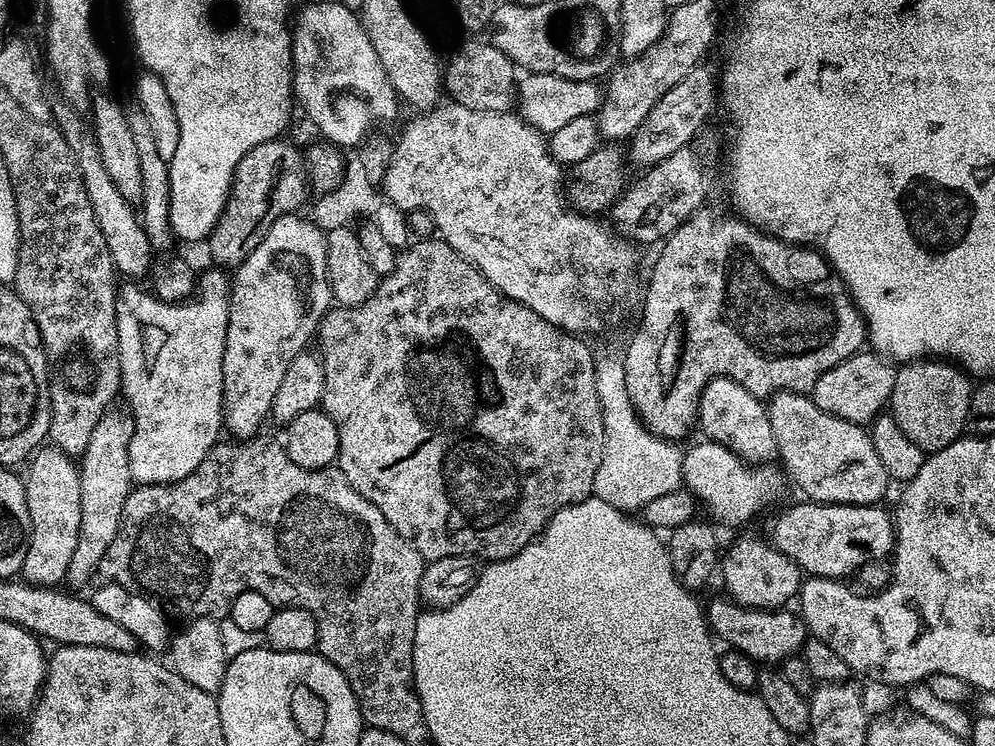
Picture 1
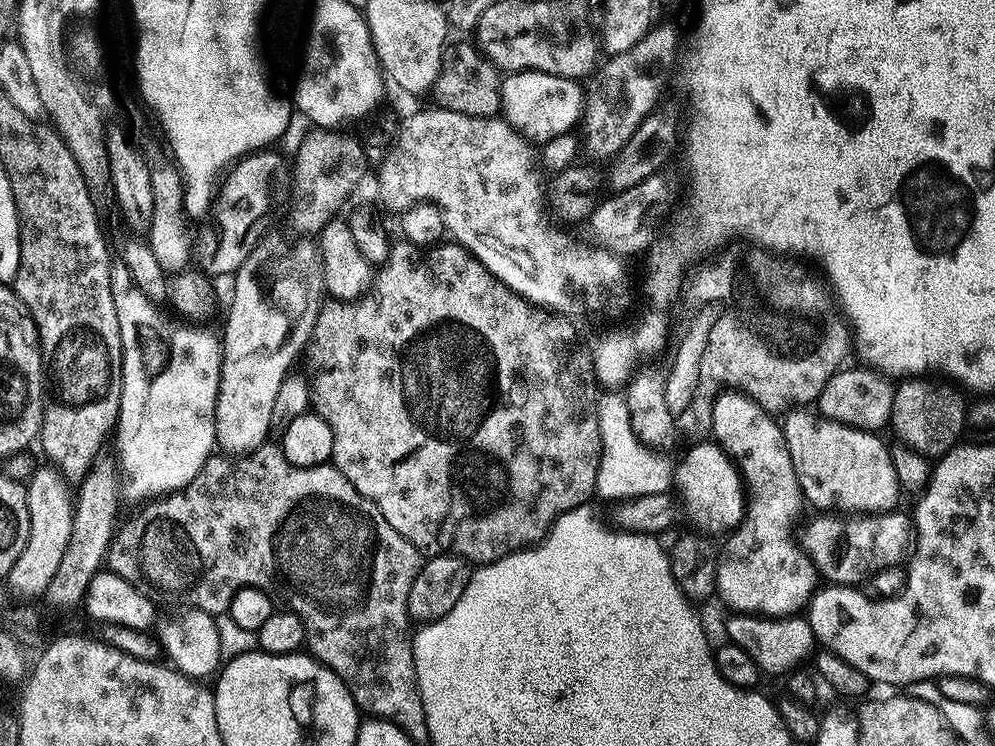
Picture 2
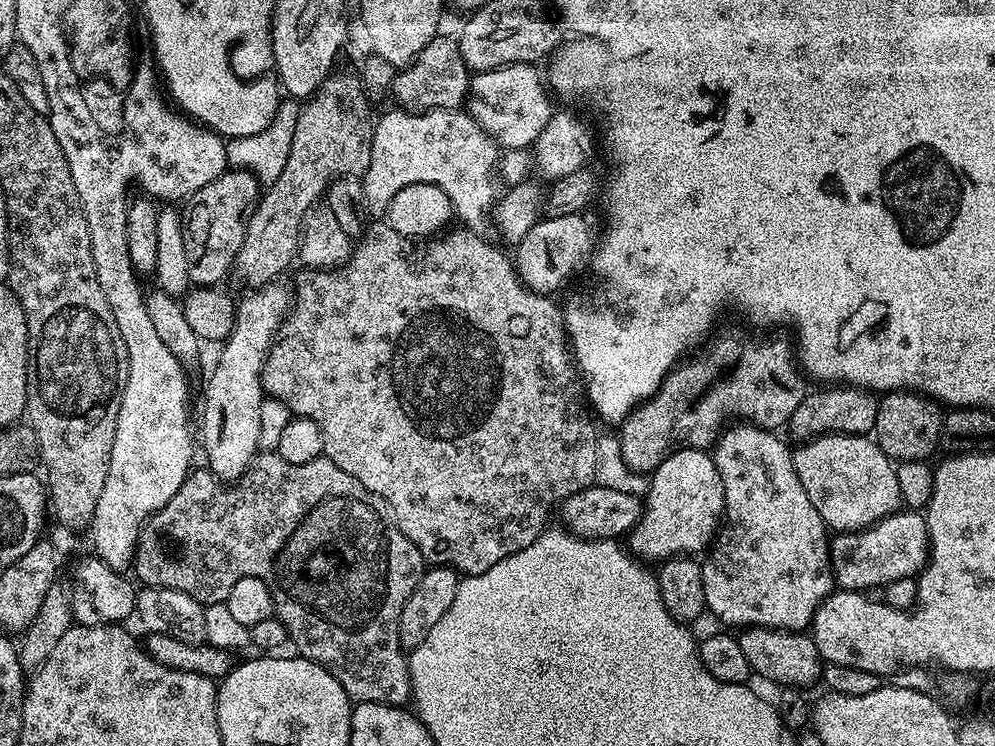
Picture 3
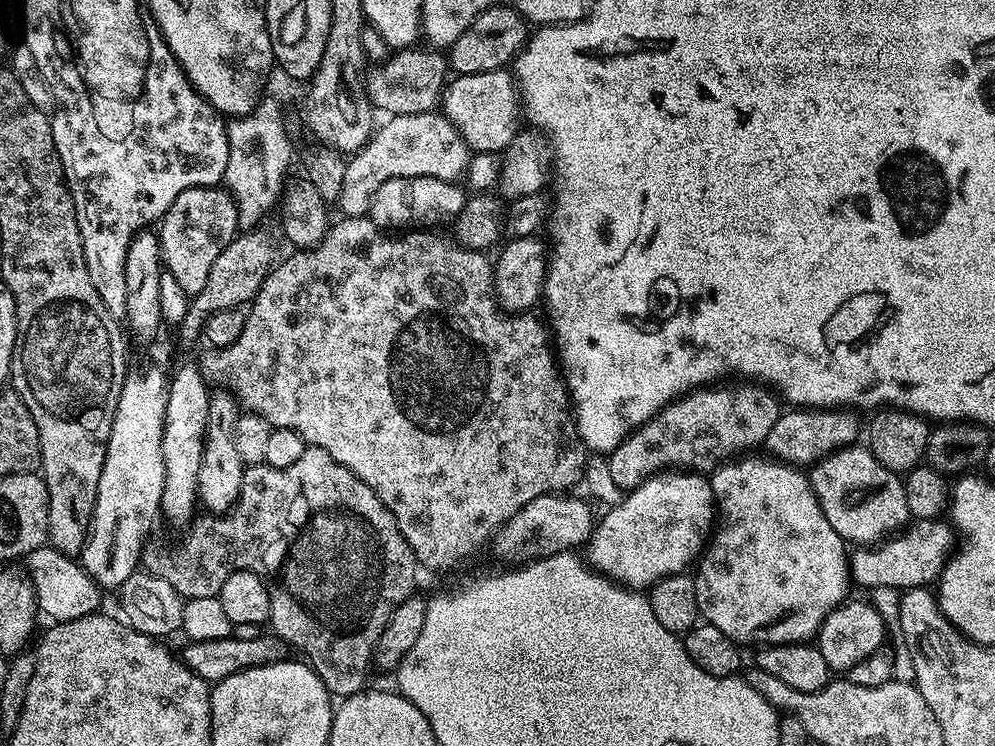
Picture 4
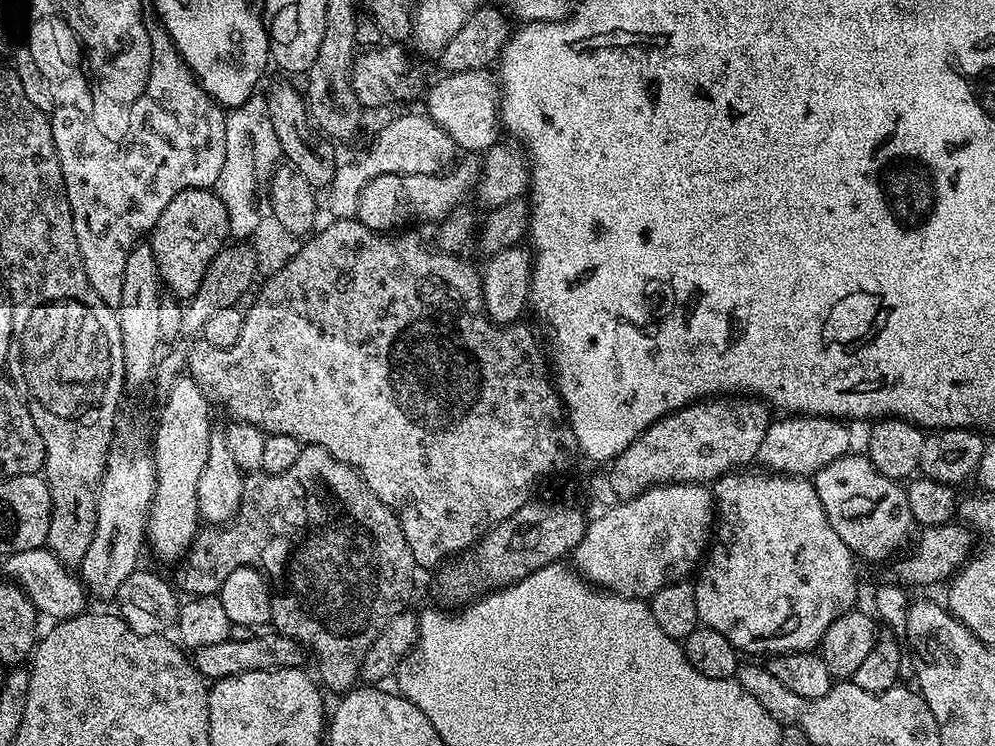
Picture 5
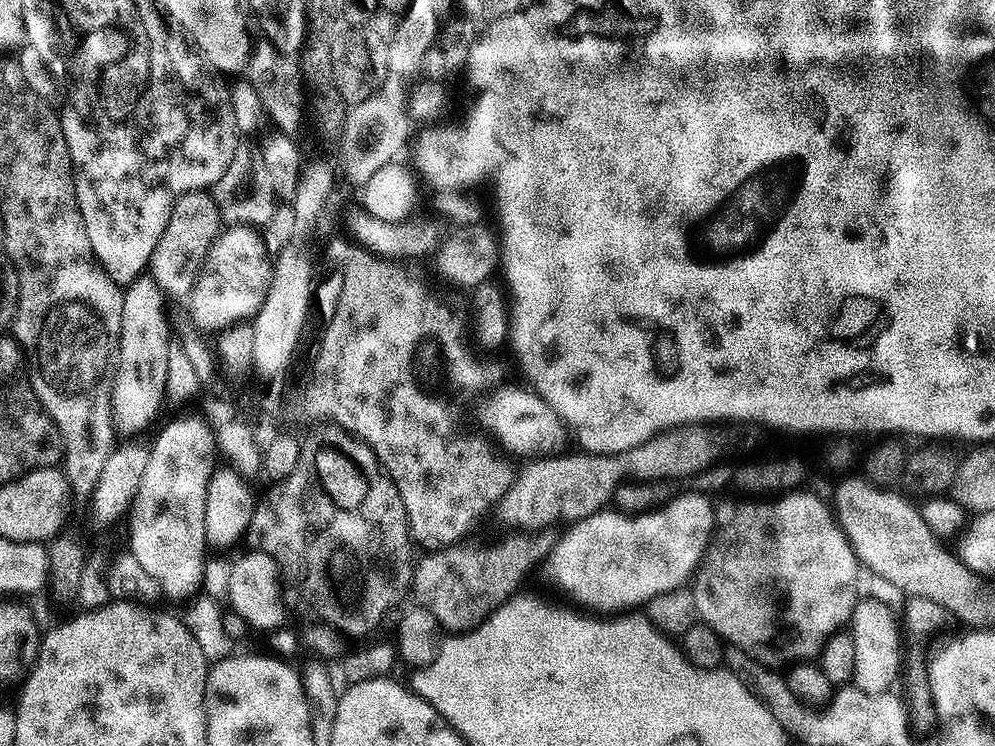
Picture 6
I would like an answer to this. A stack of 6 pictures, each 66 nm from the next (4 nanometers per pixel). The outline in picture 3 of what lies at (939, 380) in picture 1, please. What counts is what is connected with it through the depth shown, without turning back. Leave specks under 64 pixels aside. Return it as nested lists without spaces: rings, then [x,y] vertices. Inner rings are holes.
[[[901,390],[886,392],[876,405],[878,418],[874,429],[876,445],[893,462],[927,461],[935,448],[941,447],[940,433],[944,431],[944,412],[937,401],[918,392]]]

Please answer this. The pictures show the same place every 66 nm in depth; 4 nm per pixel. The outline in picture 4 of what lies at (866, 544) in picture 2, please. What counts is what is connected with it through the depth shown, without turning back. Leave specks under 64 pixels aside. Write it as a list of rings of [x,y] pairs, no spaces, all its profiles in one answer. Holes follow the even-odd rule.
[[[936,518],[913,521],[877,546],[853,549],[849,555],[849,577],[855,585],[857,583],[865,590],[876,587],[894,587],[899,592],[918,590],[939,579],[953,546],[954,532],[949,523],[942,523],[942,520]]]

